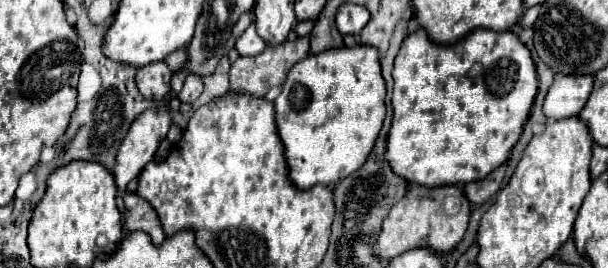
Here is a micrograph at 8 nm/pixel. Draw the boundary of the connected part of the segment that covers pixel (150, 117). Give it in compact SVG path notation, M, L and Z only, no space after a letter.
M166 106L148 108L132 122L118 150L116 166L112 170L120 194L126 190L128 182L136 178L144 170L144 166L152 160L156 148L166 138L170 124L172 118Z

